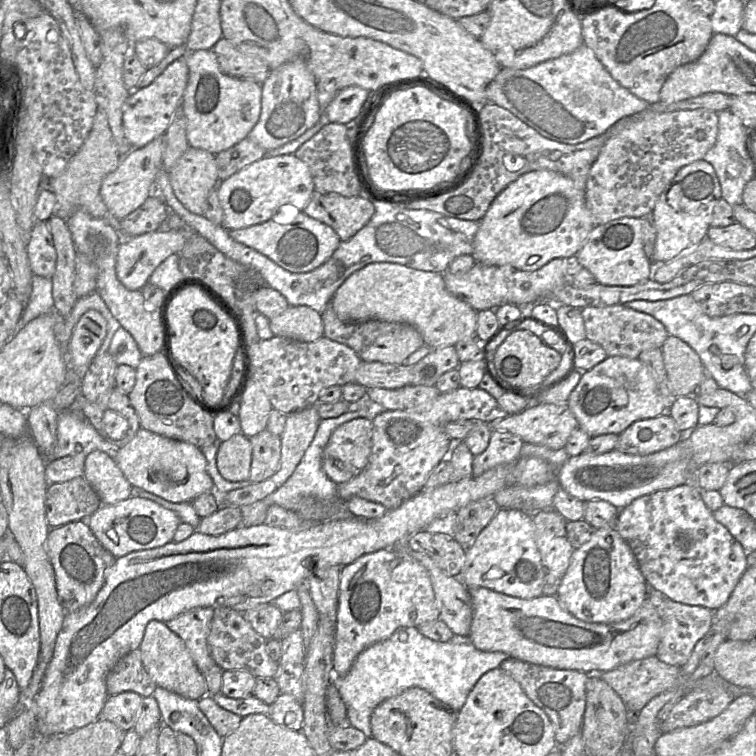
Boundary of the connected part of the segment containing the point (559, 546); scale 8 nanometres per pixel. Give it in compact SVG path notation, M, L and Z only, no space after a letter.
M554 509L537 511L533 513L532 519L536 544L545 567L542 593L544 596L554 596L575 550L567 539L567 520Z

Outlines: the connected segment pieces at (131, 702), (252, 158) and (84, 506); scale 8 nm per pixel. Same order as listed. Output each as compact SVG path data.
M135 692L109 696L100 718L114 723L124 733L133 729L140 712L142 697Z
M246 137L234 146L215 155L219 180L225 180L244 167L263 158L267 151Z
M83 476L62 483L49 484L46 491L46 519L51 529L74 521L86 521L101 505L97 493Z

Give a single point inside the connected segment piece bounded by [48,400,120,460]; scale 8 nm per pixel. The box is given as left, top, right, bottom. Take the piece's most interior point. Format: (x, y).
(75, 435)

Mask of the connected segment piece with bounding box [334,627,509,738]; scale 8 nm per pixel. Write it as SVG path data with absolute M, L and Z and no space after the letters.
M400 628L389 638L362 651L345 676L335 677L334 684L346 705L347 723L369 738L372 736L371 714L383 701L418 687L458 712L479 678L500 667L508 658L503 652L478 650L465 638L437 642L423 636L418 628Z

